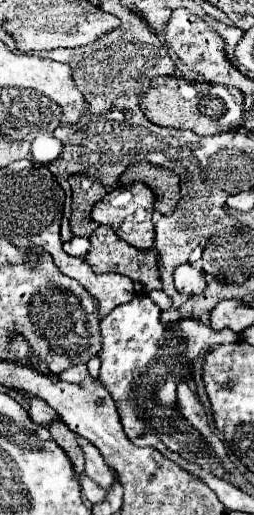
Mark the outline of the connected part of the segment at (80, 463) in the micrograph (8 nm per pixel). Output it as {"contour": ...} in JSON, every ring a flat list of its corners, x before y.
{"contour":[[59,417,53,419,47,427,49,427,49,433,53,435,53,439,65,449,67,457,73,461,75,471,81,475,83,467,85,467,85,455,83,455,83,449,79,447,79,443,77,443,77,433,73,433]]}

